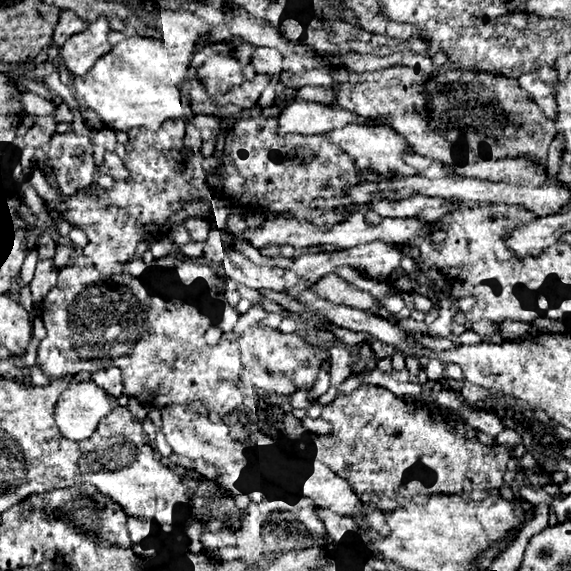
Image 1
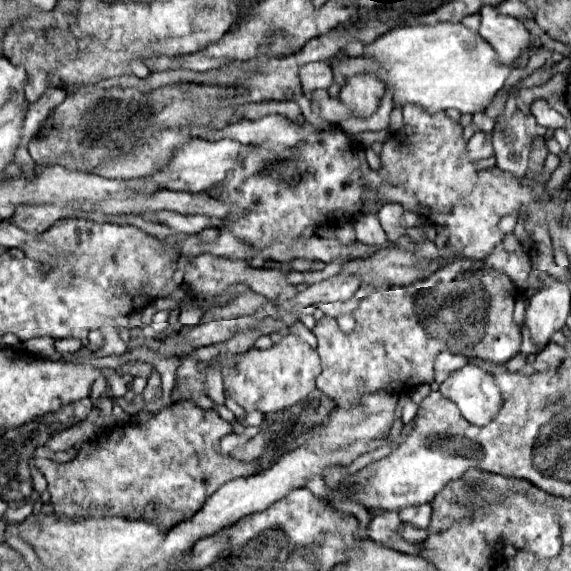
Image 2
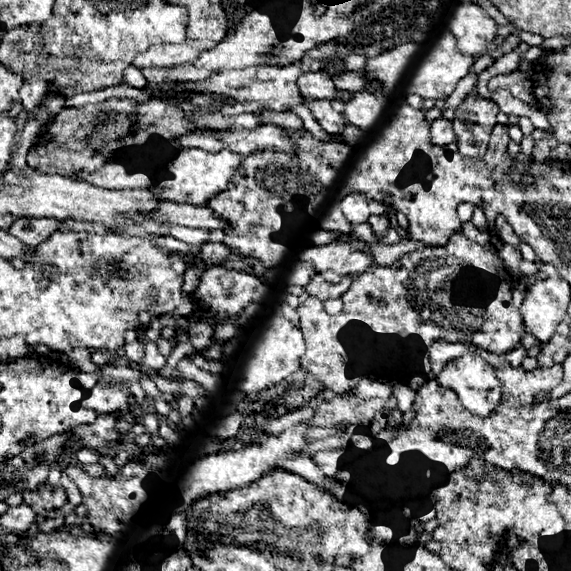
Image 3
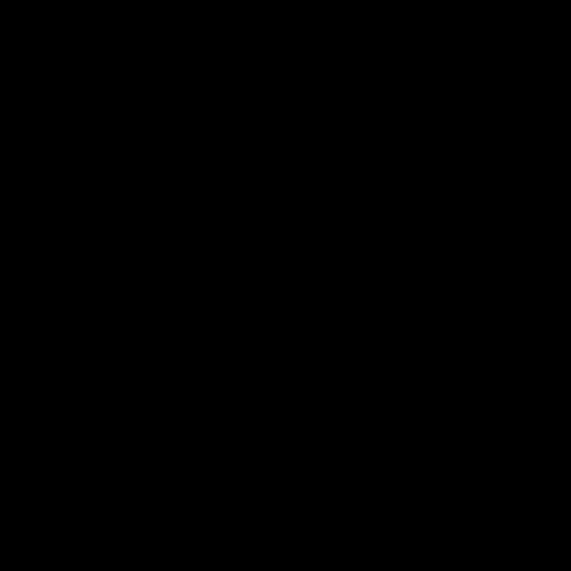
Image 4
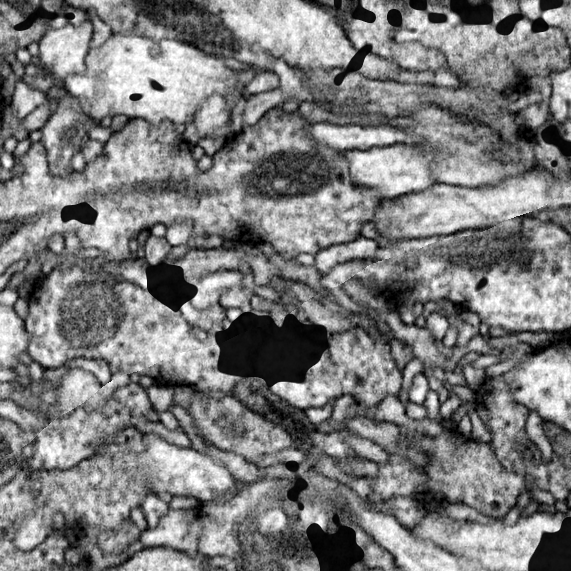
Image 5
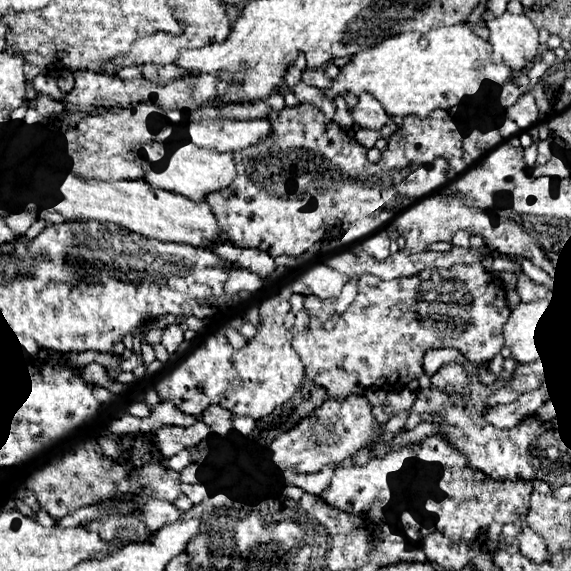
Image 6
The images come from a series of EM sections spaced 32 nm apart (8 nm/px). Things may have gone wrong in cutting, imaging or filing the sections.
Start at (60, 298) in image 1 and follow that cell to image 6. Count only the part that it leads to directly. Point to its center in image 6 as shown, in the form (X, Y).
(378, 342)

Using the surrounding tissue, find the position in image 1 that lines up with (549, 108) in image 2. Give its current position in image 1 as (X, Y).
(38, 125)

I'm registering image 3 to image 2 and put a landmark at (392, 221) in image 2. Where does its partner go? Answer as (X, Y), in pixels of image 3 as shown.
(355, 209)

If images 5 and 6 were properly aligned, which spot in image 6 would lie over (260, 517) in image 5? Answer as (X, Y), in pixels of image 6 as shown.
(303, 529)

